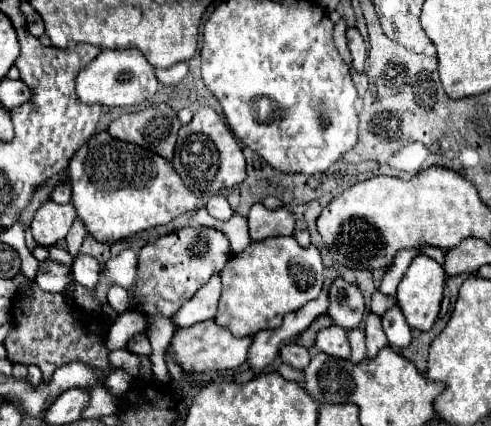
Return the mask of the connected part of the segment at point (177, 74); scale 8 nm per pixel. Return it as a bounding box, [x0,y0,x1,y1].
[156,63,188,85]

